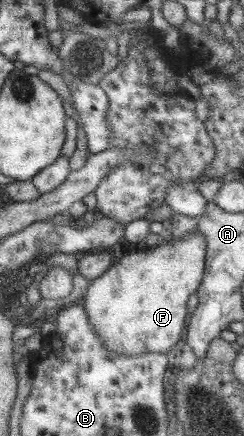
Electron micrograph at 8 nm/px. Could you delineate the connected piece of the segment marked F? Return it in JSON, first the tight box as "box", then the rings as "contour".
{"box":[79,233,205,356],"contour":[[[190,233],[161,246],[127,253],[111,263],[96,279],[89,281],[79,302],[85,310],[89,327],[100,337],[105,349],[117,355],[137,356],[142,353],[165,353],[178,343],[187,319],[186,301],[203,279],[205,242],[200,233]]]}

